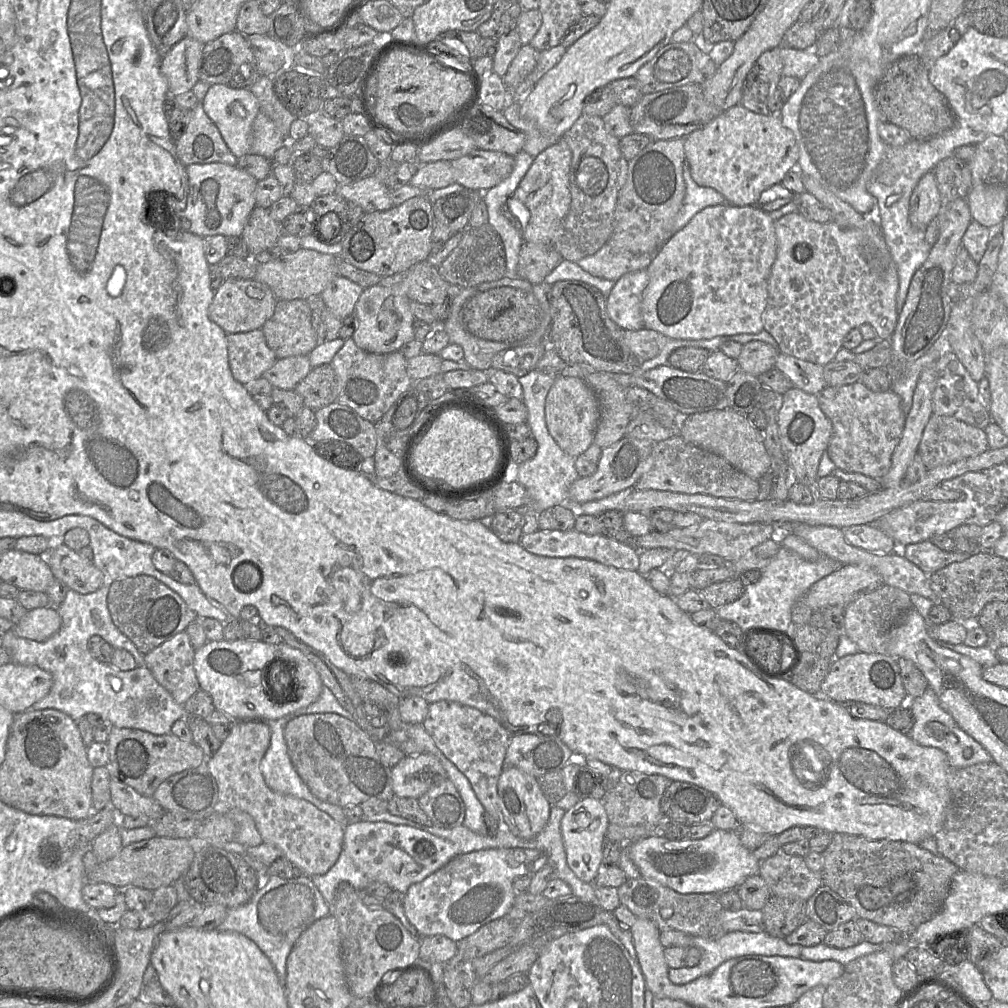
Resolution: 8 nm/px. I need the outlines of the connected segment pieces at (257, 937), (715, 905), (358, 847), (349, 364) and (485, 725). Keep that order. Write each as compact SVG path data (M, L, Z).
M301 875L290 879L268 876L247 903L229 909L217 930L239 932L255 942L269 958L285 987L287 958L295 942L313 922L330 912L330 905L313 883L311 876Z
M640 876L627 879L618 887L620 905L627 907L637 918L653 921L662 930L676 930L693 937L718 939L726 934L722 927L722 913L725 910L719 894L681 894L656 880Z
M358 821L344 827L343 850L371 881L386 883L392 890L404 893L412 884L424 880L460 854L456 844L427 831L406 825L369 821Z
M352 338L346 339L330 363L339 380L336 401L350 407L365 420L378 422L413 384L407 372L407 360L400 351L370 353L359 348Z
M447 700L430 703L428 715L423 721L422 725L424 729L427 731L427 733L431 736L436 746L445 755L445 757L448 760L450 760L467 777L477 798L479 799L481 804L484 806L485 811L491 814L493 817L495 817L498 820L498 826L499 826L499 823L502 820L502 815L501 815L501 811L499 807L498 780L505 767L505 756L506 756L506 751L507 751L507 747L508 747L509 740L510 740L510 733L508 732L508 730L505 727L503 727L496 719L494 719L488 714L481 712L477 708L462 705L456 702L447 701Z

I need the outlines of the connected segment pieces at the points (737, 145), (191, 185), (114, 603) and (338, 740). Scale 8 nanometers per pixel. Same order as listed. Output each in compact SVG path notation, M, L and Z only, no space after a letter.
M737 105L684 138L685 161L697 185L718 191L733 206L755 206L763 191L780 184L791 170L798 170L799 147L778 114L760 115Z
M224 163L191 164L186 166L188 195L186 208L179 221L170 225L202 238L223 235L226 238L242 235L247 220L256 206L257 180L237 165Z
M138 575L110 584L107 606L114 625L128 637L137 650L146 655L198 619L184 600L165 584L151 576Z
M312 713L301 715L293 718L284 729L285 741L288 747L288 754L291 758L293 766L297 773L300 775L305 784L309 787L310 791L320 800L340 806L347 807L351 805L360 805L361 803L370 799L390 800L395 796L392 787L391 768L386 766L379 758L375 750L375 741L363 731L354 721L351 721L336 713Z

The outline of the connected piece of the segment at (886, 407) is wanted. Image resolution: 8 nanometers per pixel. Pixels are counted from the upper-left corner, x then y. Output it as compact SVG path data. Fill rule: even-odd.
M860 381L824 388L817 395L818 403L833 425L826 450L837 469L882 479L890 470L892 455L898 445L906 421L900 397L891 389L875 393Z

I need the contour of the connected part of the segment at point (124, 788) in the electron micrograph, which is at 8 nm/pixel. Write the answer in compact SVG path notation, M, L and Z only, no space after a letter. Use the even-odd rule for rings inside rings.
M111 779L111 806L120 815L147 816L151 820L158 820L165 813L164 809L152 797L139 794L130 786L117 779Z

